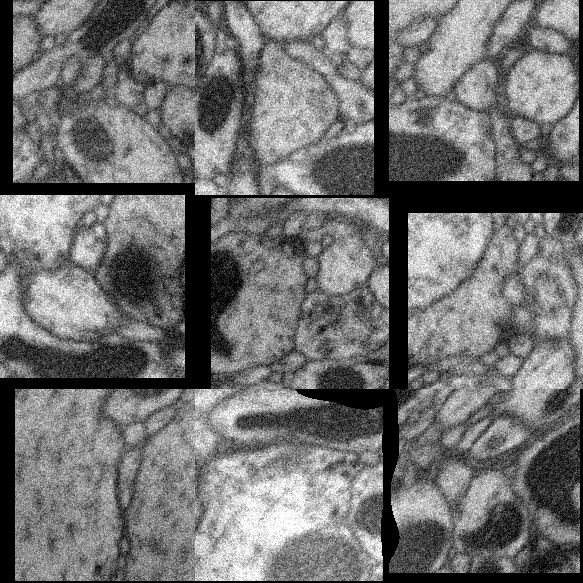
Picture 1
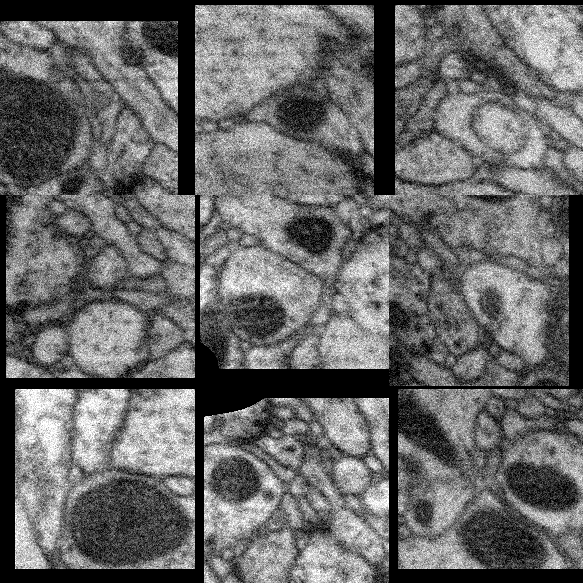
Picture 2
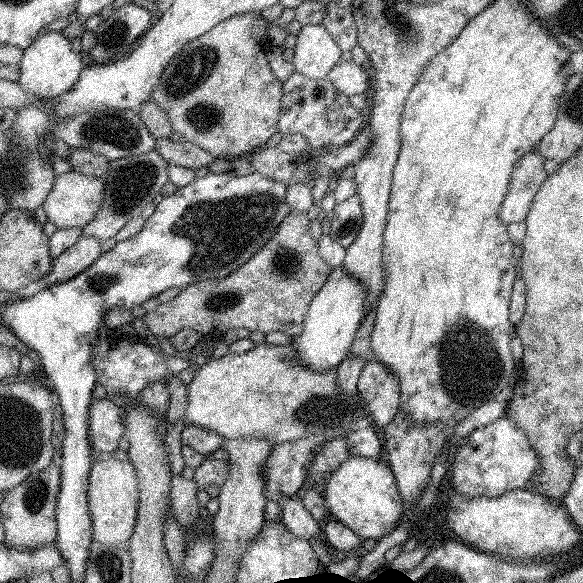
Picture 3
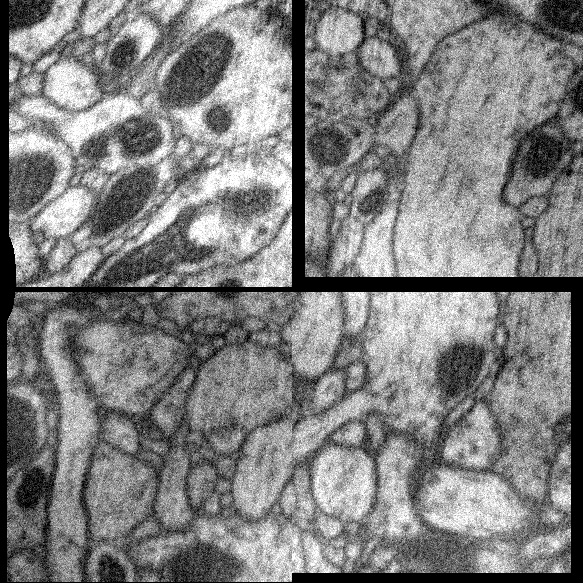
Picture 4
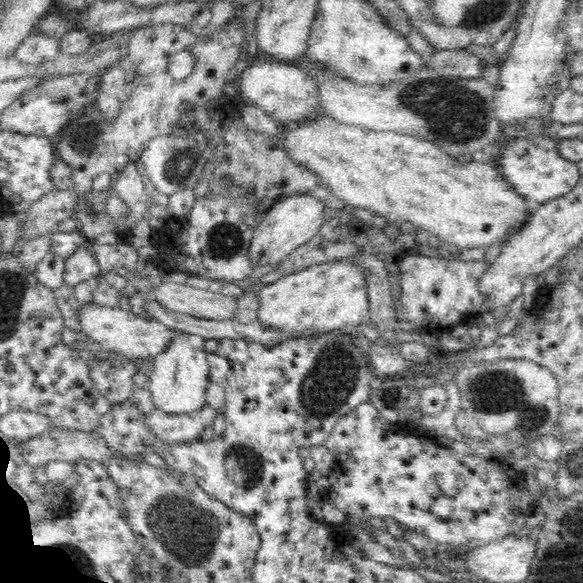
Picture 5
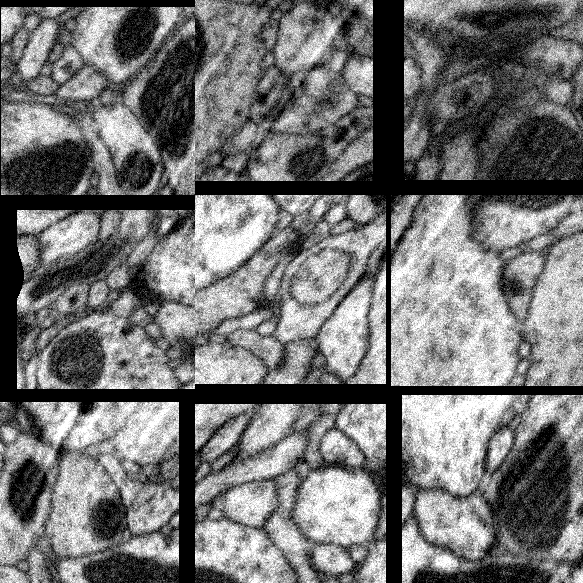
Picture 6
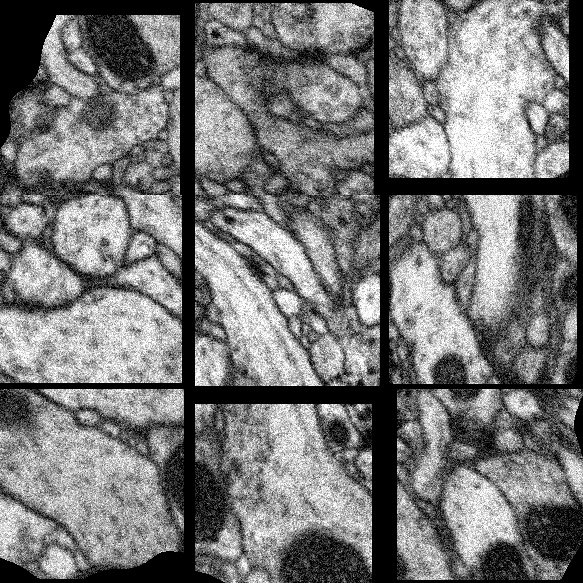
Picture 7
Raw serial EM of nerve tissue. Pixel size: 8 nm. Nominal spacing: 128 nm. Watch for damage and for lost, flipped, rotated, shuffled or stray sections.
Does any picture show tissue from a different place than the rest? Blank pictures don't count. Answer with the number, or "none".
5

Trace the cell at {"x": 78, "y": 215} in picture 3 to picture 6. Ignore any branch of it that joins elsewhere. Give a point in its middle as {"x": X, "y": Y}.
{"x": 74, "y": 234}

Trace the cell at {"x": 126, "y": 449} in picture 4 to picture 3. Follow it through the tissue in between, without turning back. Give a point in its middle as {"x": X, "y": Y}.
{"x": 107, "y": 418}

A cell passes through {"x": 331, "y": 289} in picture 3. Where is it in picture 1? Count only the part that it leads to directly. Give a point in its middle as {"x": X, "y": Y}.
{"x": 461, "y": 41}

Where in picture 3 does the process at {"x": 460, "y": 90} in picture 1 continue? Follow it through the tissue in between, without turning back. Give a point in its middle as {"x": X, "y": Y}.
{"x": 295, "y": 515}

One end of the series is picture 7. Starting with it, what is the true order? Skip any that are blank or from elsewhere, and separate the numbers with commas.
7, 2, 6, 1, 4, 3

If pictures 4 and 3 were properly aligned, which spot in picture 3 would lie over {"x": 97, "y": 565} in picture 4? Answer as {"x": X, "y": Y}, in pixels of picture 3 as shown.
{"x": 98, "y": 570}

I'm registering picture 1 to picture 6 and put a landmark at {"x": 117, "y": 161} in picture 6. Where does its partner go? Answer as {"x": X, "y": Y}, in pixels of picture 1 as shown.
{"x": 485, "y": 528}

